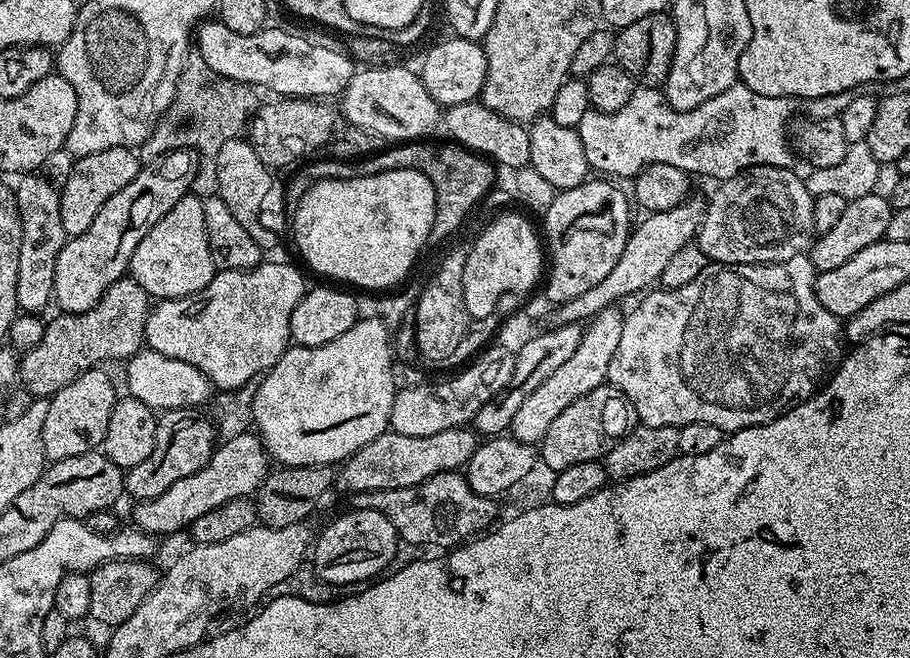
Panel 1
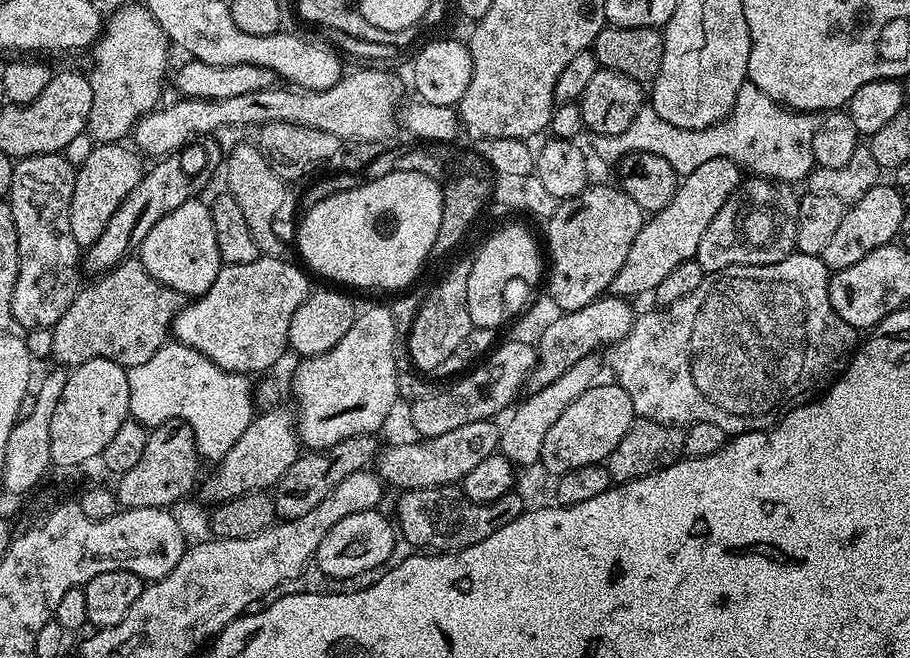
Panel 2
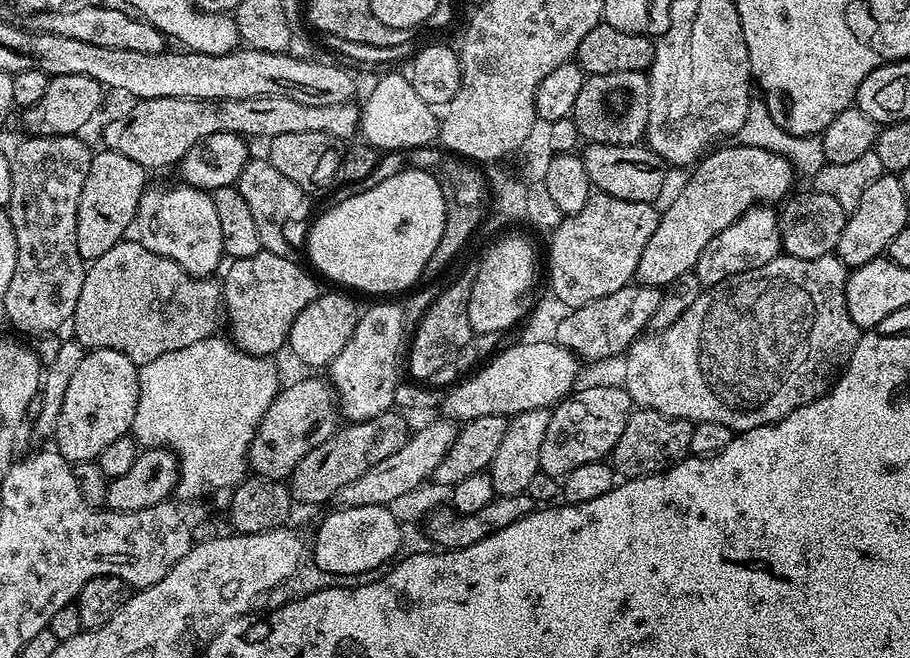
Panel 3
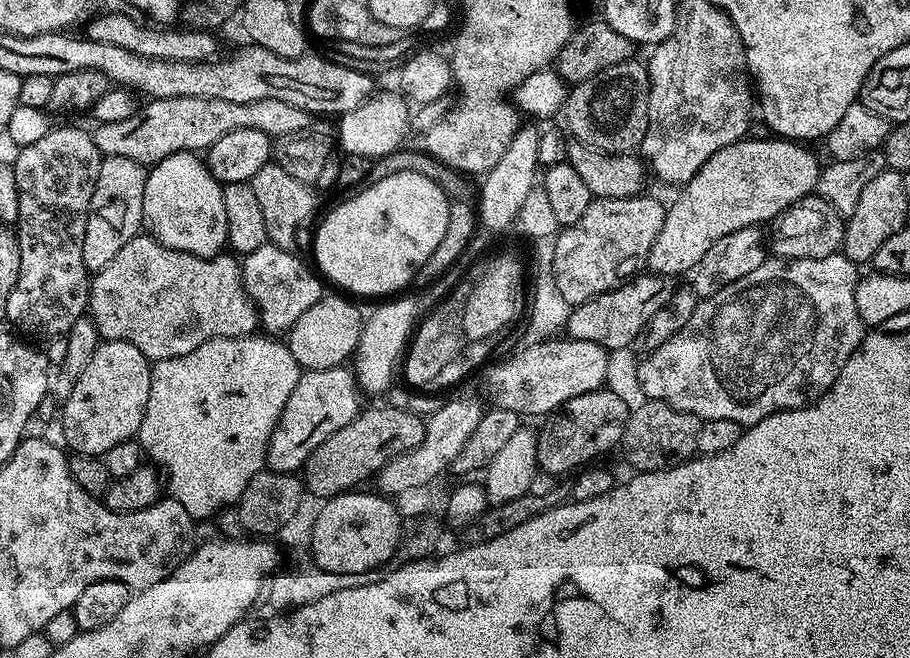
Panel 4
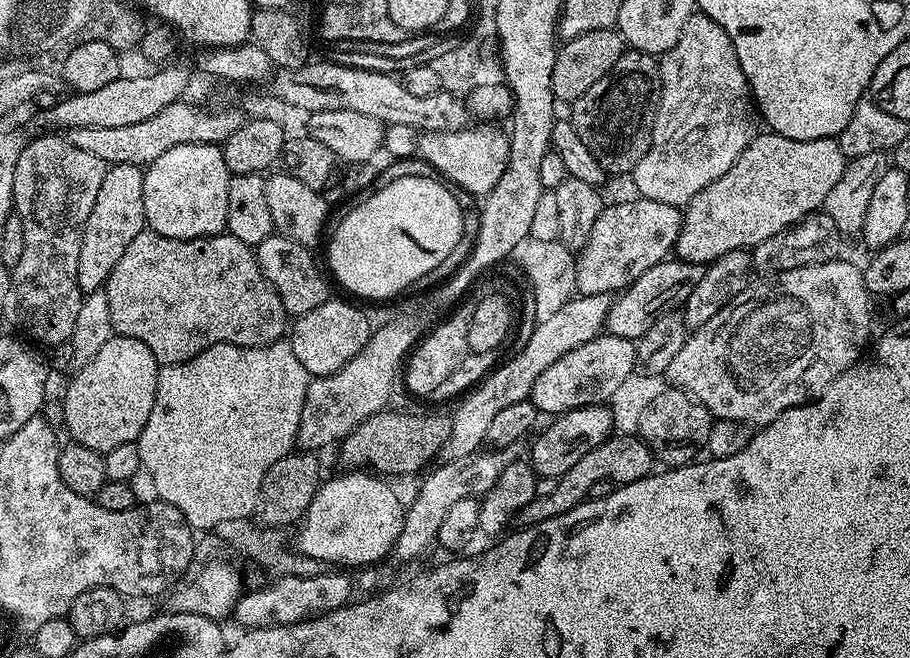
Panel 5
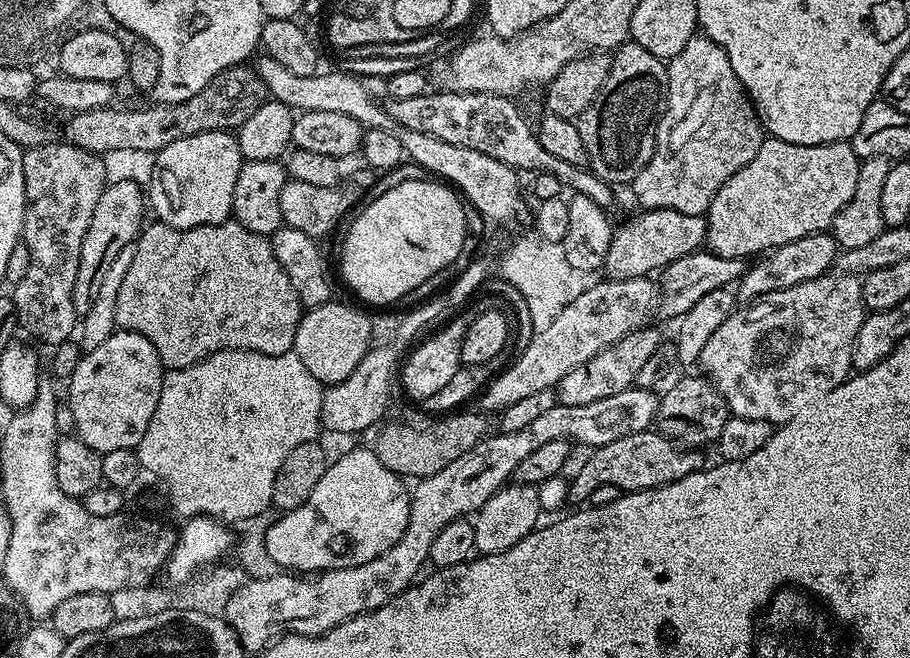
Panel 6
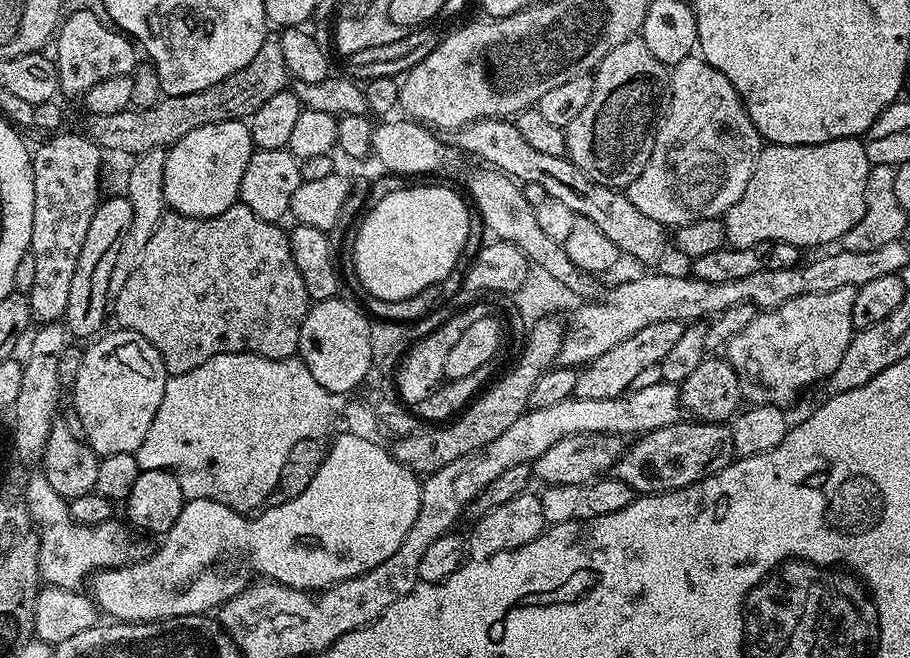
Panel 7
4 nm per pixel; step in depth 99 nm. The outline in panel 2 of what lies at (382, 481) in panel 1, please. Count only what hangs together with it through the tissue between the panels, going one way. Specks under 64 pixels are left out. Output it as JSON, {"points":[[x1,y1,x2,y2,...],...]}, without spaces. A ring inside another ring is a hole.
{"points":[[495,419,479,420,469,422,467,426,458,426,458,430,449,430,446,434,427,437,420,444,396,444,393,448,388,448,379,453,375,461,374,468,377,473,386,481,387,487,407,490,410,488,441,488,447,484,459,485,485,458,497,455,500,446,501,425]]}

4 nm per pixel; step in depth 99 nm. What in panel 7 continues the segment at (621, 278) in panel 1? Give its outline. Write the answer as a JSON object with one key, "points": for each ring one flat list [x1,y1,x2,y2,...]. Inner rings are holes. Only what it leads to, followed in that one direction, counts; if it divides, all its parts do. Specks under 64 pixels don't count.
{"points":[[843,136,837,140,822,142,821,144,768,144,767,146,761,147,756,169,746,186,746,190,742,194,742,198,738,198,738,202,734,202,734,206,730,206,730,210,724,213,722,217,724,221,725,241,734,248,768,246,778,240,790,242,795,248,801,250,816,248,819,244,835,245,860,221,862,214,866,214,866,182,868,181,868,175,872,166,873,164,869,162,868,155,864,149,863,139,853,138,851,136]]}

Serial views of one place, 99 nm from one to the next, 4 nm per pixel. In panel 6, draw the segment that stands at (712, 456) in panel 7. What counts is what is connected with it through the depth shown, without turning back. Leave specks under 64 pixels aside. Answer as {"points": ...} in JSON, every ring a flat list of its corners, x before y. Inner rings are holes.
{"points":[[658,430,626,434,626,438,618,438,614,442,606,442,606,446,591,449,590,455,592,457,577,470,576,477,568,484,568,500,576,504,572,506,588,502,598,486,614,486,621,493,641,492,669,484,678,478,686,478,686,474,701,467,699,451,689,450,666,439]]}

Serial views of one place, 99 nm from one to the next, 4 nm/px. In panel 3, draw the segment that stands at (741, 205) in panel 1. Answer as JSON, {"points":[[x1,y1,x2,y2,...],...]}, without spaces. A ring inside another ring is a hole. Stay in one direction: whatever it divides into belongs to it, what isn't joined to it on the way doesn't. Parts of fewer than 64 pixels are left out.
{"points":[[753,206,713,238,710,246,702,250,694,269,701,285,711,286,722,282,727,276,766,266,766,262,781,255,780,216,774,209,772,206]]}

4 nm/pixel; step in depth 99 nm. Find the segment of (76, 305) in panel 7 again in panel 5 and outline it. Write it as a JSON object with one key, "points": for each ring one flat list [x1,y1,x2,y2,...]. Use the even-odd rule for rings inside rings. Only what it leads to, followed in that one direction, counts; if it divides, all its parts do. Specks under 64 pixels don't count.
{"points":[[114,164,107,169,99,187,98,196,94,201,94,208,90,212,89,220,81,234,81,250,78,257,78,286,80,291,87,294,98,292,108,282,108,275,118,266,118,258,126,254,126,246,138,238,138,234,145,231,144,219,144,168,138,164]]}

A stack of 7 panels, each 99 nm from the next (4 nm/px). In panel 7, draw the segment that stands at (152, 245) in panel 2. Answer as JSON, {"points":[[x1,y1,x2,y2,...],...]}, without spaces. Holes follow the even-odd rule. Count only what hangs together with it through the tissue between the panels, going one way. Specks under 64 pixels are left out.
{"points":[[242,120,198,126,167,149,164,158,164,202,177,216,210,218,222,214,240,198,242,174,250,162,254,145,248,124]]}

